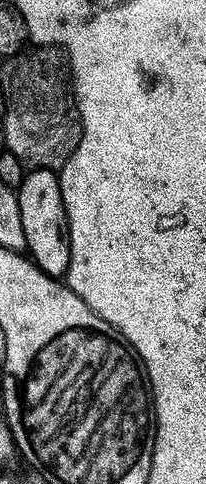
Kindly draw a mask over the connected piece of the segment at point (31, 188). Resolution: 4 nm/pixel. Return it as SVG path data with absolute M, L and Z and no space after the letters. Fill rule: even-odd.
M33 169L25 176L18 196L22 211L22 231L26 231L27 256L46 275L57 279L67 278L72 244L59 176L51 169Z

